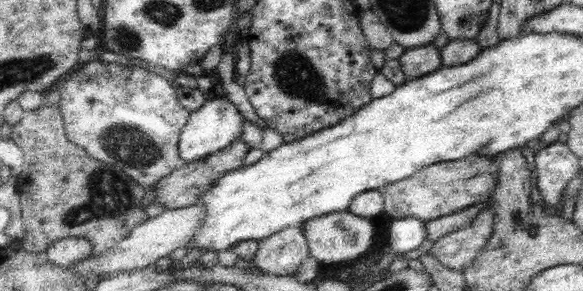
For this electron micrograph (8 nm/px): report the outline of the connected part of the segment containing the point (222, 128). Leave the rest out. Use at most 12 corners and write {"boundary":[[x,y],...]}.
{"boundary":[[208,97],[179,137],[183,164],[242,137],[244,116]]}

